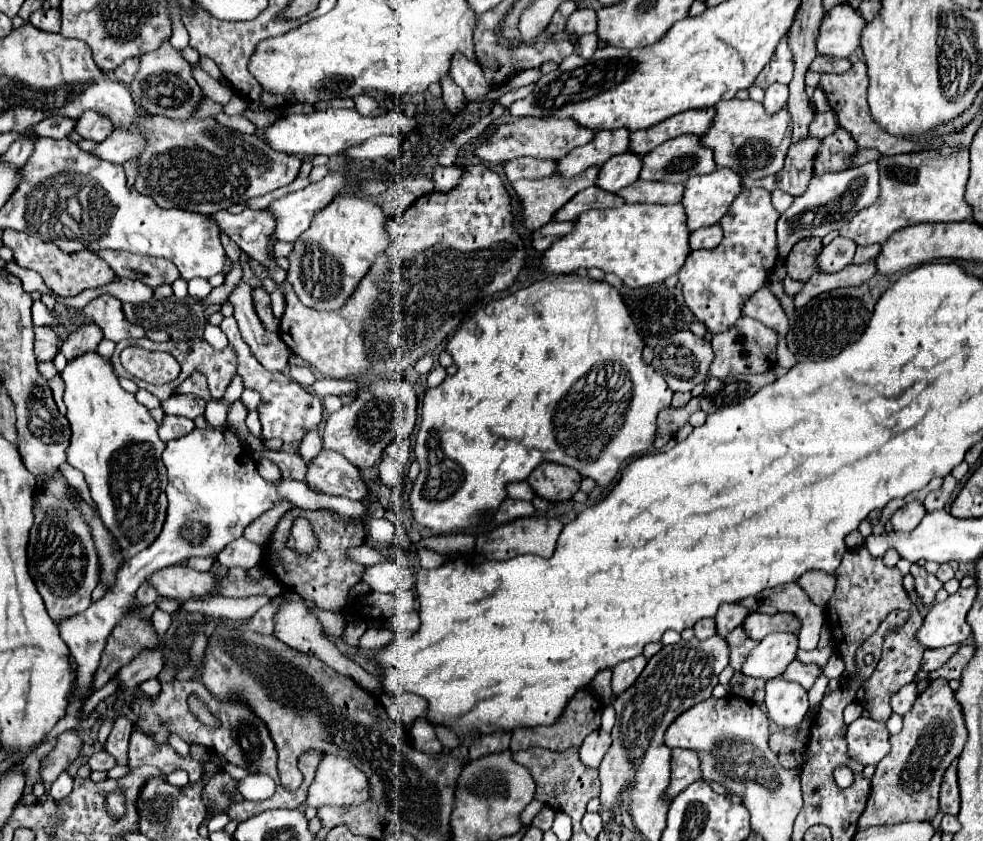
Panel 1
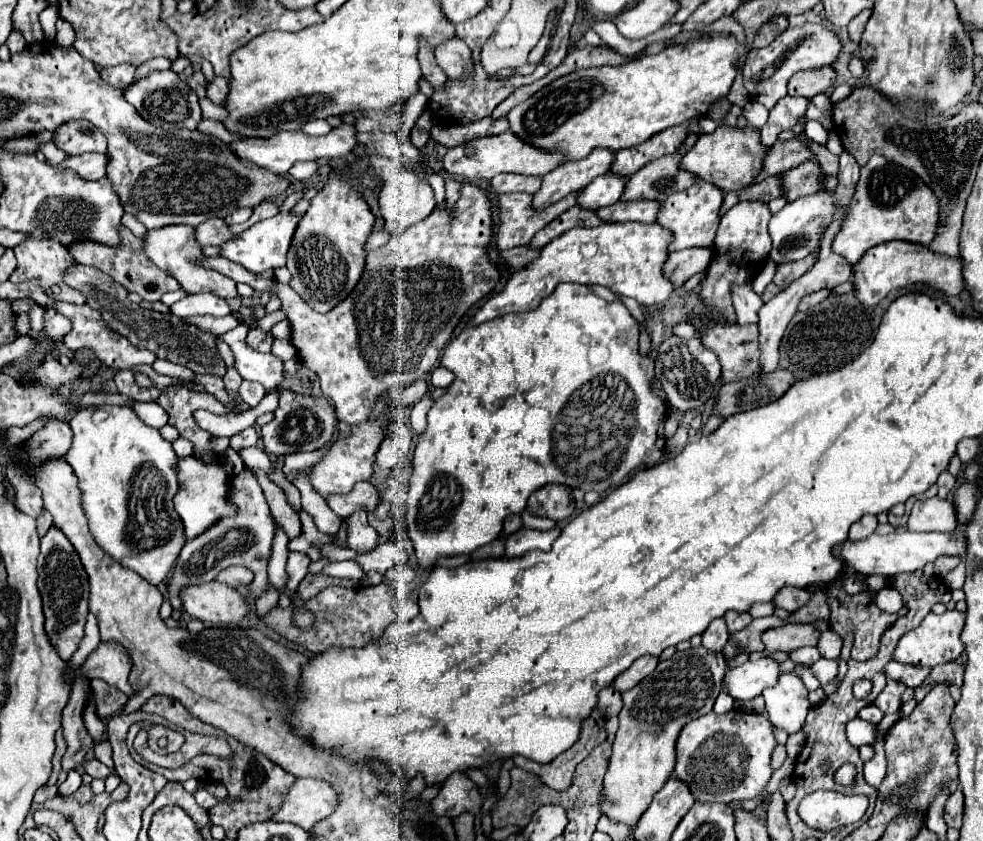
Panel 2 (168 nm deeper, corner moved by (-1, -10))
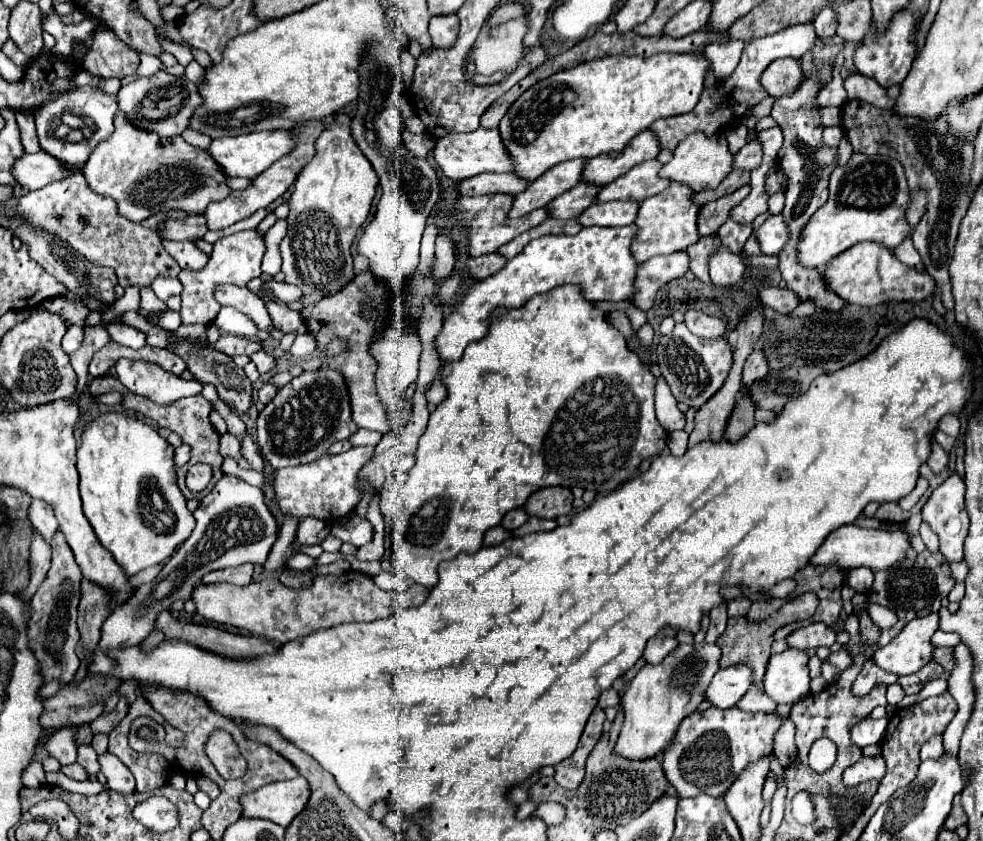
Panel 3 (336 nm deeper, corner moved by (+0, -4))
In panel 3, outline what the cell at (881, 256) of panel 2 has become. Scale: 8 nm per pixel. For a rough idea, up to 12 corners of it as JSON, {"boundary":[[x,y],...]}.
{"boundary":[[857,243],[823,275],[843,301],[921,301],[931,275],[881,243]]}

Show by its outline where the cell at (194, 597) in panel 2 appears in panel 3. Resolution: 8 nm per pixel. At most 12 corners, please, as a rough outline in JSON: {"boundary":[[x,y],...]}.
{"boundary":[[355,571],[201,583],[197,613],[281,645],[397,607]]}

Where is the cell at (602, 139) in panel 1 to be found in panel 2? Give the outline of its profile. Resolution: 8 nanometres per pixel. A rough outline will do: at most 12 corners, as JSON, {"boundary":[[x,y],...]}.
{"boundary":[[596,149],[542,177],[532,207],[546,209],[610,171],[614,153]]}

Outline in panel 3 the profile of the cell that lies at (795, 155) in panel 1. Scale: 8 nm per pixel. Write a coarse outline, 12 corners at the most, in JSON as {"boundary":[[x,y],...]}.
{"boundary":[[749,185],[705,203],[699,213],[699,233],[717,233],[729,209],[749,195]]}

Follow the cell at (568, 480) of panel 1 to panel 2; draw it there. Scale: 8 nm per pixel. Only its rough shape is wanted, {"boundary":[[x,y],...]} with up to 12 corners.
{"boundary":[[546,485],[526,511],[564,521],[574,513],[572,489]]}

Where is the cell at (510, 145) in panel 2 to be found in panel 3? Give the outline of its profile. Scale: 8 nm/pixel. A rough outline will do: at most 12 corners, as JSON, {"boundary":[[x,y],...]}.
{"boundary":[[497,129],[449,133],[433,149],[445,177],[513,173]]}

